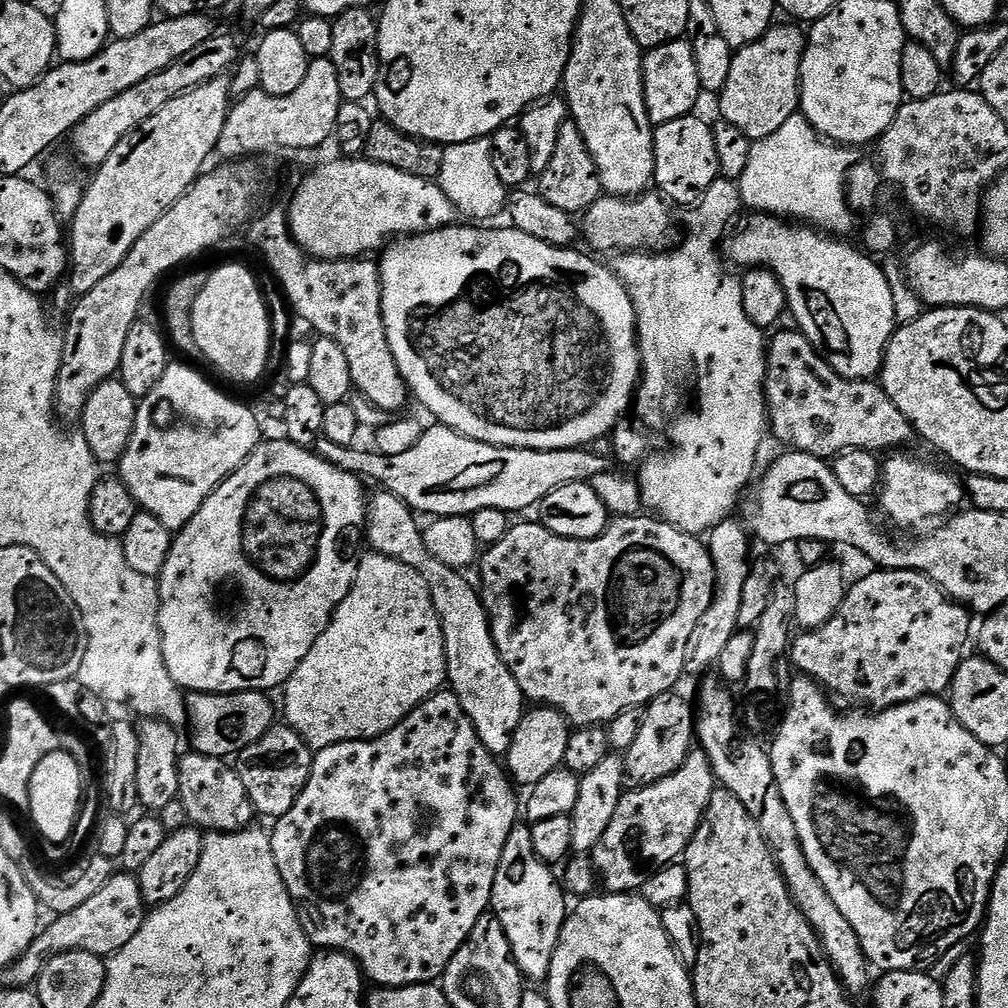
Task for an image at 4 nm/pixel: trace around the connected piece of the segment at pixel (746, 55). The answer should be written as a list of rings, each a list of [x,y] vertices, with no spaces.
[[[779,24],[733,55],[730,78],[718,94],[719,115],[726,122],[734,122],[753,142],[774,134],[786,118],[797,115],[800,106],[800,67],[806,36],[788,24]]]

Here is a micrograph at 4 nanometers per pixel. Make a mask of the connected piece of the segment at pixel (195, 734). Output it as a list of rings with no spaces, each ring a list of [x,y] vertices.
[[[188,692],[187,731],[192,731],[192,748],[201,752],[204,758],[218,756],[221,758],[236,758],[252,743],[258,742],[272,729],[278,720],[278,708],[272,705],[271,695],[262,692]]]

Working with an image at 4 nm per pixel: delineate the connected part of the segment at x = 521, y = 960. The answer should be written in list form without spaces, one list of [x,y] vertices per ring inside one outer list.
[[[518,822],[503,846],[494,888],[491,890],[490,906],[506,930],[512,959],[521,975],[529,981],[532,979],[542,982],[547,979],[553,964],[554,950],[561,938],[562,926],[567,920],[565,913],[559,914],[560,899],[565,899],[566,893],[553,872],[555,871],[538,858],[537,851],[534,850],[531,827],[527,823]]]

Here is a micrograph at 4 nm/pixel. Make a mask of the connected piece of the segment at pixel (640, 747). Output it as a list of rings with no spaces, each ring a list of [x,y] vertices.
[[[673,690],[666,694],[658,694],[658,698],[651,700],[643,709],[638,726],[638,738],[634,738],[634,746],[630,746],[624,756],[624,775],[633,785],[653,784],[685,767],[683,764],[688,760],[688,751],[691,750],[692,744],[694,748],[694,708],[693,705],[691,708],[678,693],[679,691]]]

